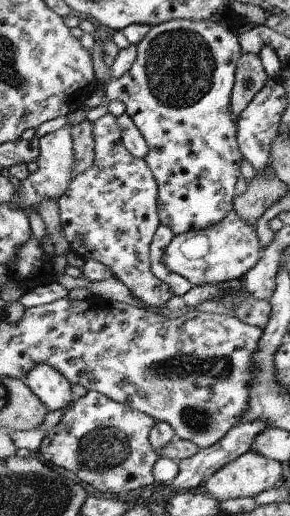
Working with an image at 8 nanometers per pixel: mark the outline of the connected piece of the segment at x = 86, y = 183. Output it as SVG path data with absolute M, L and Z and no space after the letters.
M108 112L92 121L93 160L90 167L73 177L66 191L57 199L59 225L69 249L83 261L93 259L110 269L113 277L120 280L131 295L150 307L160 308L173 293L150 269L149 245L158 225L156 211L157 187L149 167L143 159L130 155L120 139L116 118Z

